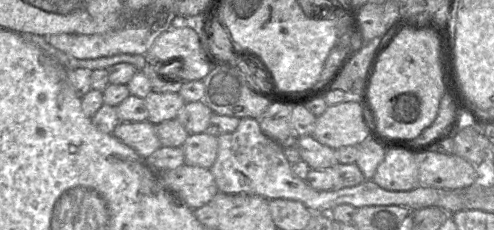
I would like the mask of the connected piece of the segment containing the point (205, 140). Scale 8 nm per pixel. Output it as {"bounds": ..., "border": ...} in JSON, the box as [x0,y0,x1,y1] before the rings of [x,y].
{"bounds":[181,132,218,169],"border":[[[209,132],[189,134],[181,148],[185,164],[209,169],[217,158],[218,139]]]}

